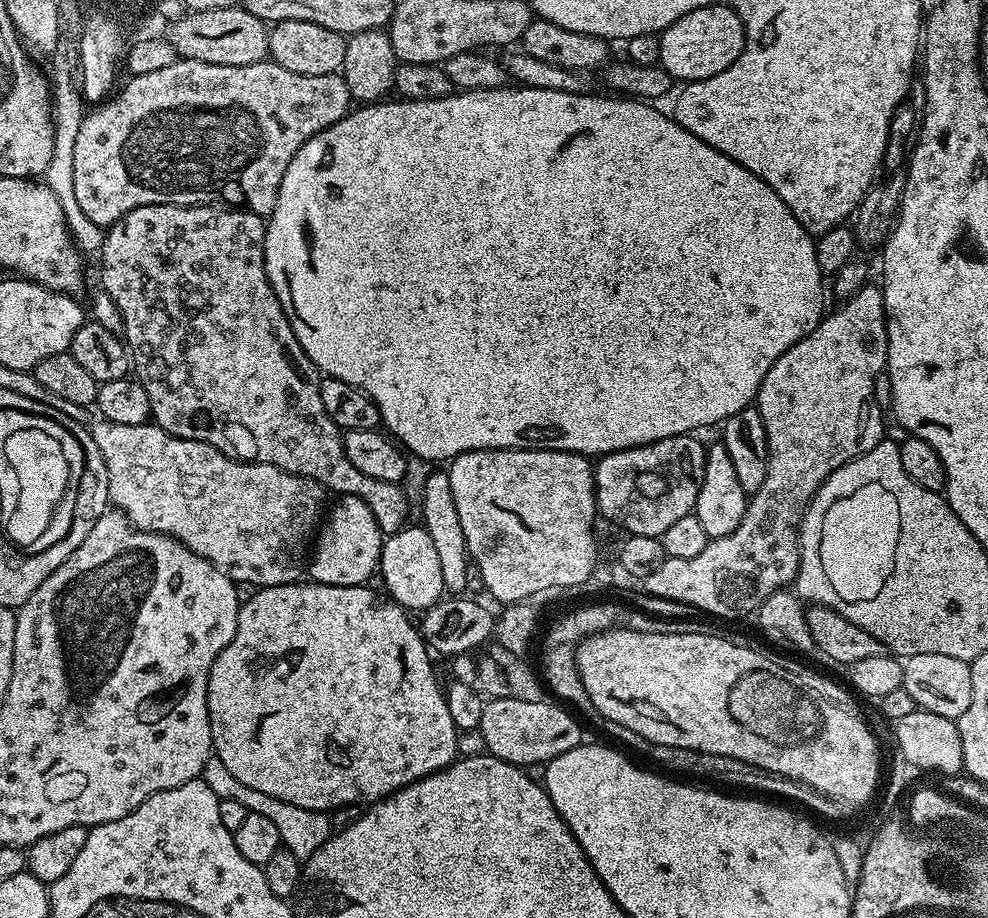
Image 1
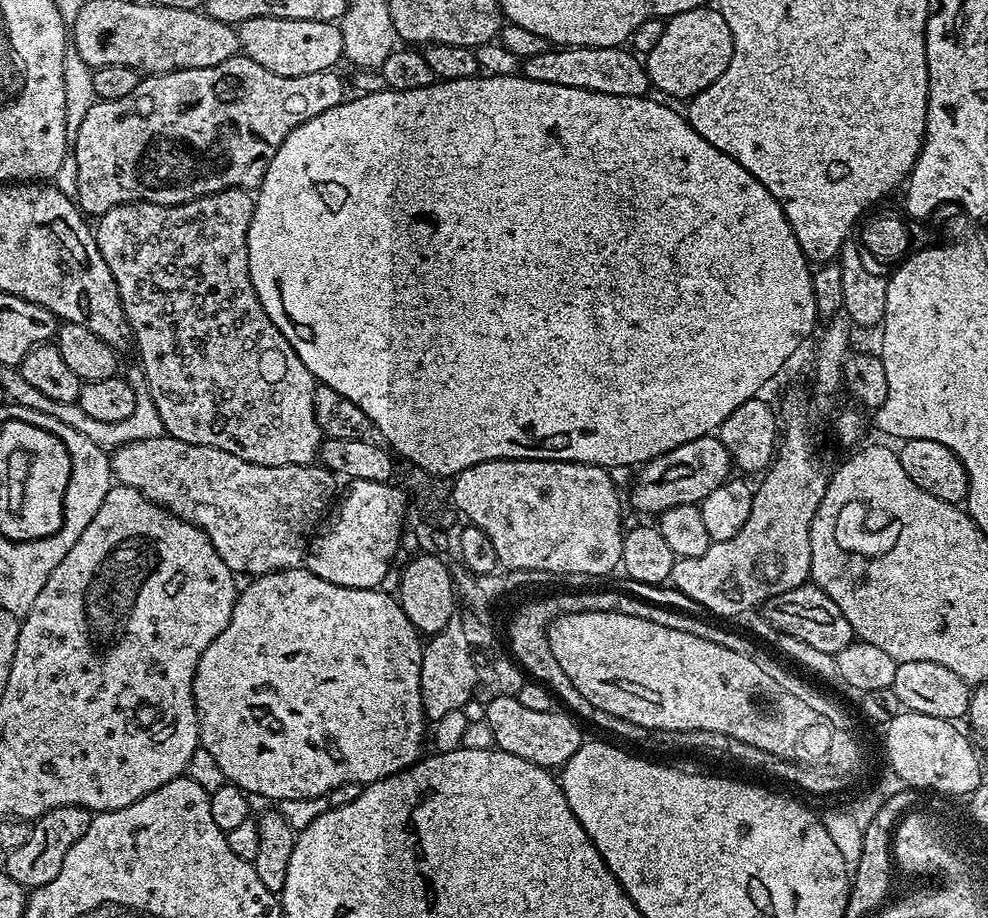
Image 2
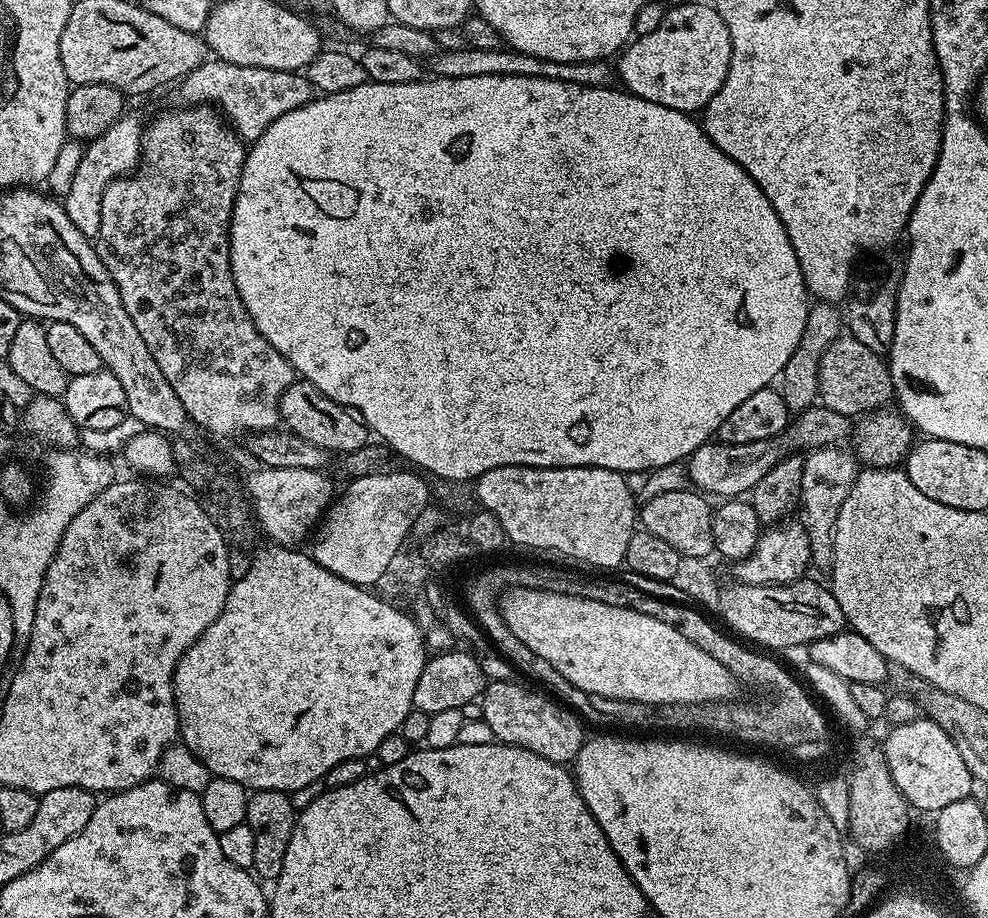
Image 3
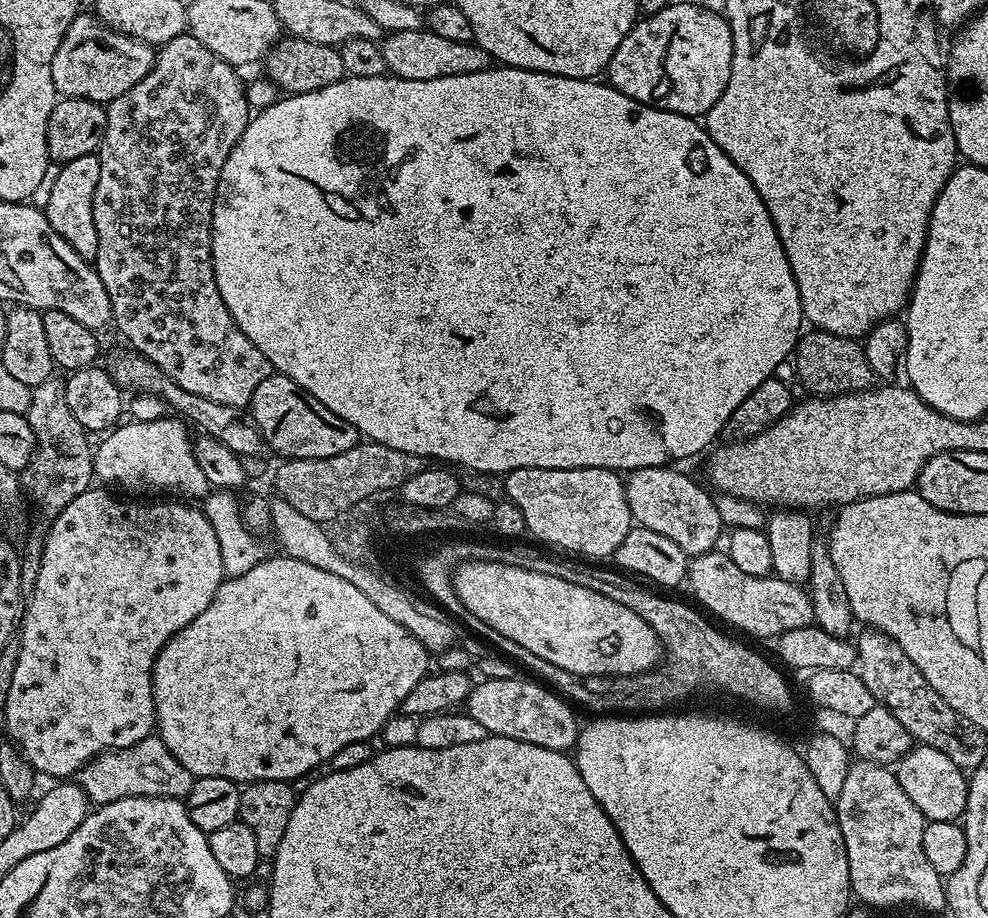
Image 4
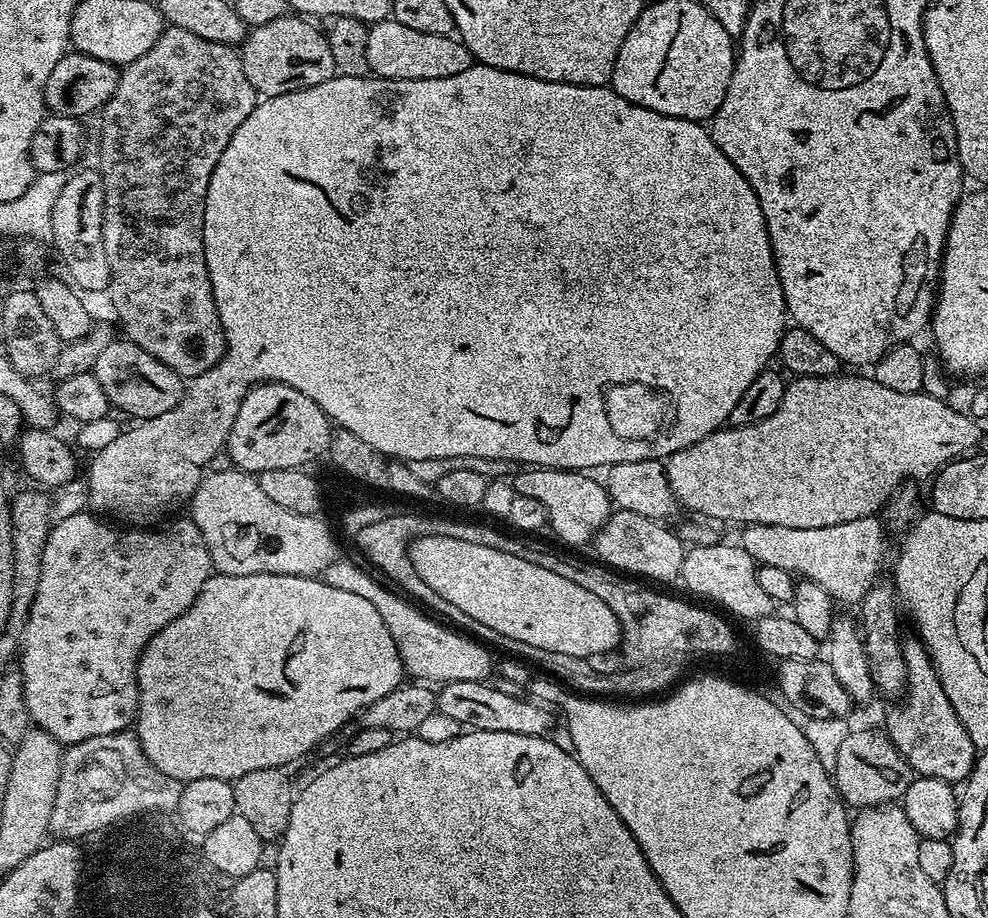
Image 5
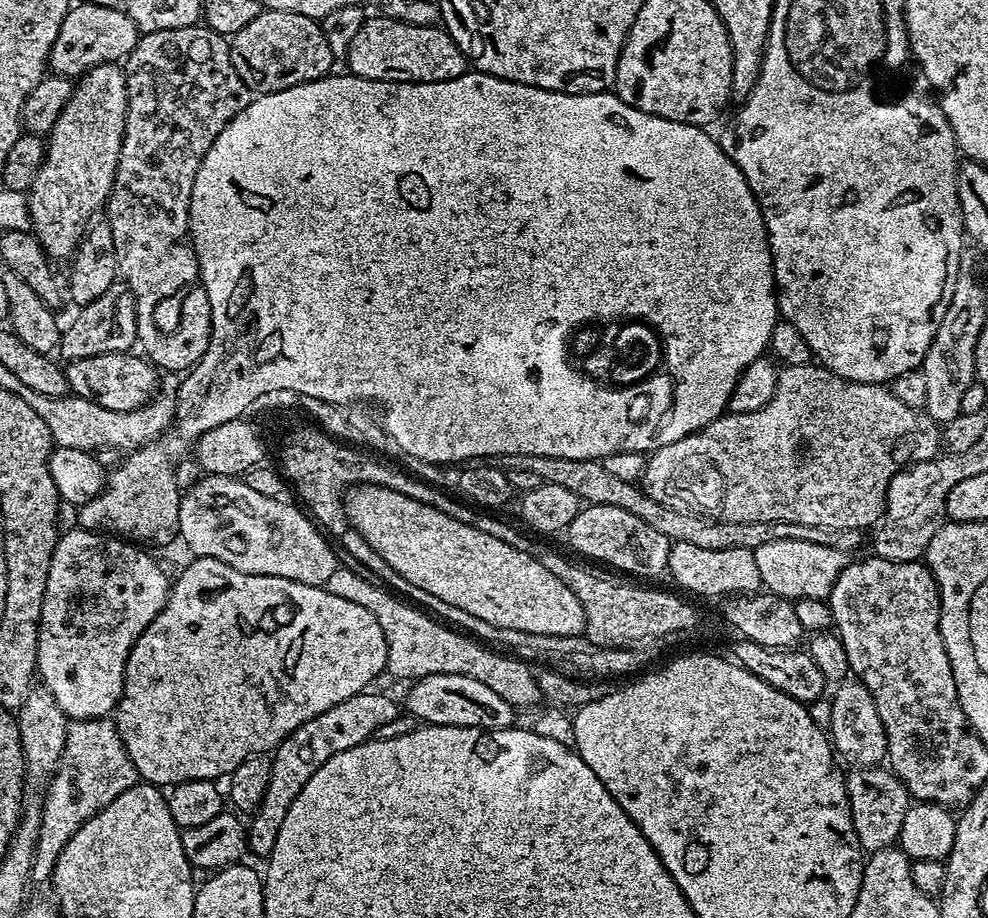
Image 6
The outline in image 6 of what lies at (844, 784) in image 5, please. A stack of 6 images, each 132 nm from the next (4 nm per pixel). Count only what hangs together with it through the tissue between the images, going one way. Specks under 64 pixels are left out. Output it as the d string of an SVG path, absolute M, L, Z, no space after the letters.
M853 767L847 773L848 801L854 822L855 840L865 853L893 847L902 834L902 822L910 807L906 786L887 767Z

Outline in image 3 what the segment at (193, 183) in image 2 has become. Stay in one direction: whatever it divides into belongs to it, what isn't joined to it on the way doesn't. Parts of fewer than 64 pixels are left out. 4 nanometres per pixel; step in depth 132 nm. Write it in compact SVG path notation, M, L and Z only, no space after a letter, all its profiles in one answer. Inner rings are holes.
M205 59L179 85L188 106L212 106L222 110L229 125L245 142L258 139L282 114L298 110L314 98L314 89L303 71L266 70L254 66L234 66L225 60ZM120 116L114 126L110 126L98 138L87 141L82 162L78 162L78 171L74 182L70 182L67 192L63 193L62 203L70 222L78 226L82 235L95 238L100 235L100 211L102 194L106 186L117 178L123 178L139 165L142 159L142 123L136 116Z

